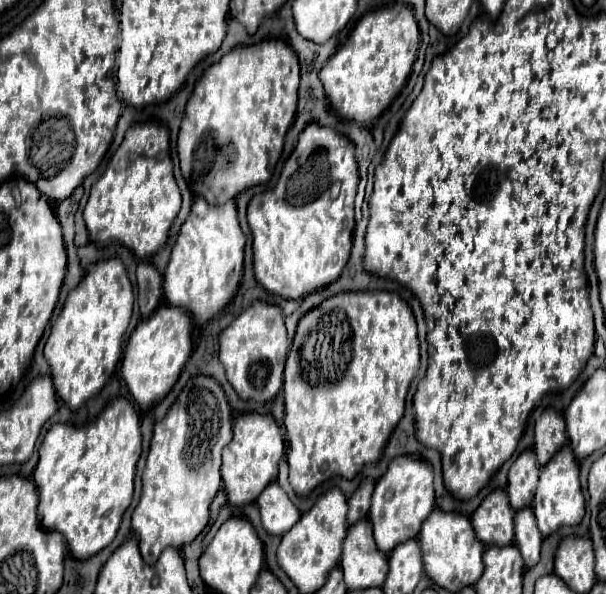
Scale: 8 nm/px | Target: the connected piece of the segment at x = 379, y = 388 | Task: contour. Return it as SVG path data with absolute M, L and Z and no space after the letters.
M349 291L349 293L337 293L329 299L325 299L321 305L313 307L309 313L303 315L303 319L297 325L297 333L287 357L285 365L285 383L283 383L283 397L285 397L285 433L289 441L289 483L297 495L309 495L311 489L315 489L319 483L327 481L333 475L341 475L345 479L353 479L365 463L373 463L381 457L381 451L385 443L389 441L393 429L403 417L405 397L411 379L415 377L419 369L419 339L417 339L417 323L411 313L411 307L397 295L389 291Z

